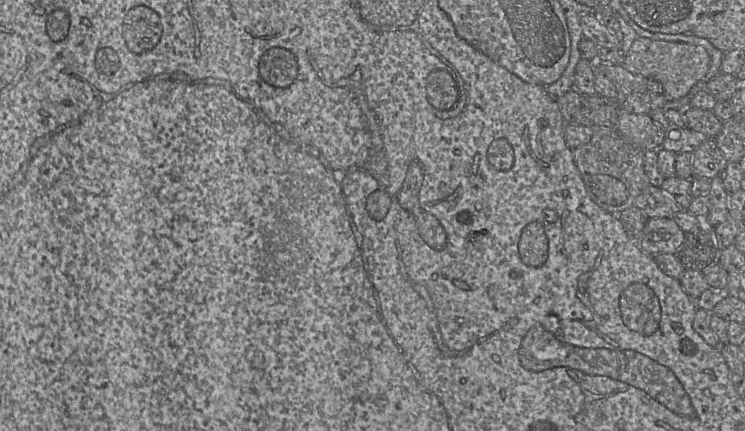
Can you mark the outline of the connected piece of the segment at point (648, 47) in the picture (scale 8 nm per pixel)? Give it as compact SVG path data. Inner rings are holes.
M638 37L625 54L622 66L634 75L658 81L663 87L665 101L669 102L687 95L707 74L710 57L702 46Z

